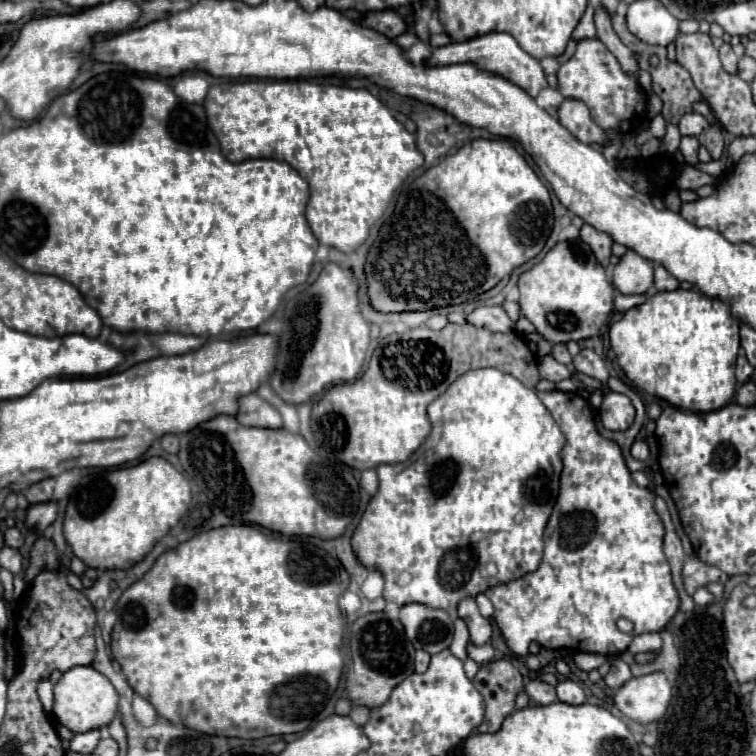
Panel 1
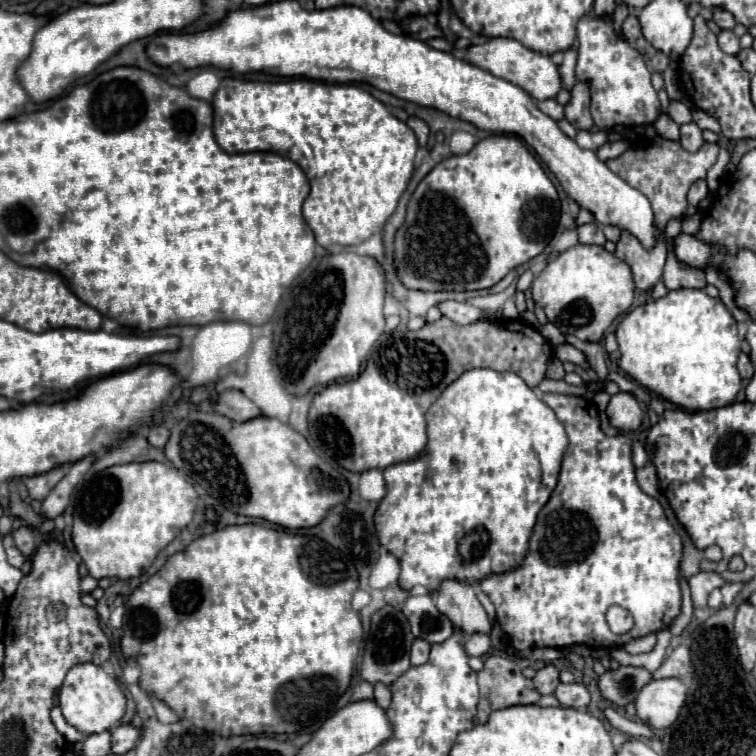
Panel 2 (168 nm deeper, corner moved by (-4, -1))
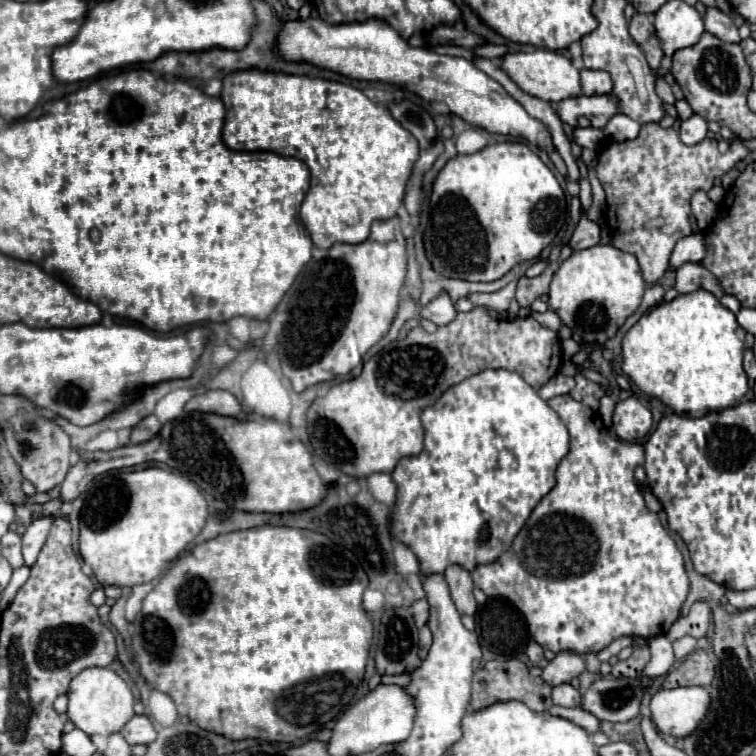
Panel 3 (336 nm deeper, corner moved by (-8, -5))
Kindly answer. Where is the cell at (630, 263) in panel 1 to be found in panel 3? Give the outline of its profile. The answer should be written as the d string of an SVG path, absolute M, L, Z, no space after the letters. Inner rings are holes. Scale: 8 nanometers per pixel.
M656 122L644 124L634 140L608 140L600 148L596 174L606 192L608 224L618 224L612 230L612 246L638 258L648 284L656 284L662 278L674 244L692 232L692 194L698 190L708 192L714 178L724 176L744 156L748 156L748 148L742 140L732 140L730 150L720 154L716 140L704 138L700 144L686 146L674 128L662 128Z

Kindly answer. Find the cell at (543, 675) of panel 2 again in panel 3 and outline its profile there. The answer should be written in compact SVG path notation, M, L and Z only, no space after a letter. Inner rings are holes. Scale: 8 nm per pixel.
M558 652L542 670L542 680L550 686L570 682L586 670L584 658L578 652Z

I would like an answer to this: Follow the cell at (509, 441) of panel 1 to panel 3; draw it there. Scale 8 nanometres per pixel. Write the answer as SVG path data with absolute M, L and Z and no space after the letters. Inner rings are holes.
M484 370L454 384L436 404L424 408L420 420L424 426L422 452L402 458L392 472L398 484L392 536L414 550L422 574L444 572L448 564L474 570L478 564L494 562L510 548L534 506L556 484L556 466L570 448L566 426L520 374L508 370Z

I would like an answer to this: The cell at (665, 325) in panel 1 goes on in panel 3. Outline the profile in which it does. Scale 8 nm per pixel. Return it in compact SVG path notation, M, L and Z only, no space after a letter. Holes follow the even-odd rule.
M696 290L680 294L670 302L660 302L650 308L642 318L626 332L622 340L622 370L624 374L648 396L656 396L662 404L670 406L676 414L702 416L738 404L748 392L748 376L742 368L746 330L736 322L736 316L720 304L708 290Z

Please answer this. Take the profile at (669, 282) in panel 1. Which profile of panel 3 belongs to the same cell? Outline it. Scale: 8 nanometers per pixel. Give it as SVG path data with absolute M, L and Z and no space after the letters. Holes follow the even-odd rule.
M694 262L682 264L676 274L676 290L680 294L688 294L700 288L712 292L716 298L724 296L724 290L720 288L720 282L716 280L716 276L712 276L712 272L708 272L704 266Z

